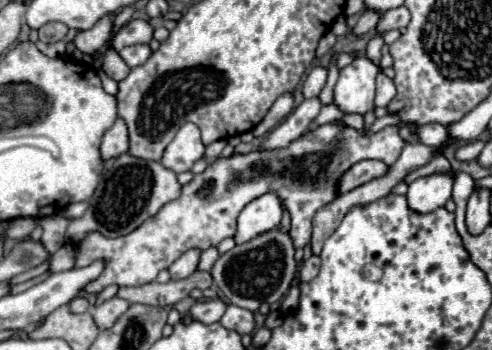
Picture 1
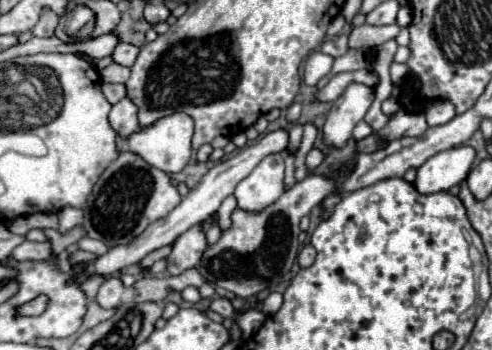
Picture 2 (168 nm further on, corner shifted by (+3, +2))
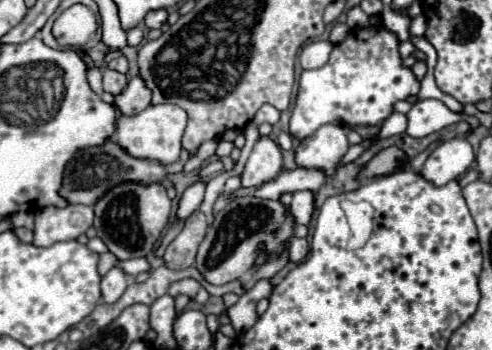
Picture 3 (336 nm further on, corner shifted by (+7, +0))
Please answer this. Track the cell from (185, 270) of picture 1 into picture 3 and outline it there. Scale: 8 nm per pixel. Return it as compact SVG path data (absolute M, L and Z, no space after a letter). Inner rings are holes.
M195 212L185 220L183 230L177 234L177 238L167 246L165 250L165 266L171 270L189 268L195 262L197 248L207 232L207 218L203 212Z

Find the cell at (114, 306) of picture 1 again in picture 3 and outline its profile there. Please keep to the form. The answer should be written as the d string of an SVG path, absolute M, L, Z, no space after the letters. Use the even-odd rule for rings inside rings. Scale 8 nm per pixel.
M111 268L103 280L101 280L101 298L105 304L113 304L121 298L121 294L125 292L127 288L127 280L125 280L125 274L123 270L119 268Z

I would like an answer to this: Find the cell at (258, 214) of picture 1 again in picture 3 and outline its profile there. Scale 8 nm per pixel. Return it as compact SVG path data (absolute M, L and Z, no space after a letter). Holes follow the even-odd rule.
M261 136L243 168L241 186L259 188L265 182L275 180L283 170L281 148L267 136Z

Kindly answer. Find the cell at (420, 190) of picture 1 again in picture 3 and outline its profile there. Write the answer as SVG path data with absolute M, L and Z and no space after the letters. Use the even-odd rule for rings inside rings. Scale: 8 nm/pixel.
M453 138L449 142L439 144L423 164L421 176L435 184L445 186L451 180L457 180L467 172L467 168L473 164L475 154L469 142L465 138Z

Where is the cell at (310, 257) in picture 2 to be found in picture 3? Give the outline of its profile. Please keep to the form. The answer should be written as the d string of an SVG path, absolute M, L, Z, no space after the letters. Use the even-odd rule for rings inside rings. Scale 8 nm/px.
M293 238L291 240L291 248L289 248L289 260L299 264L309 252L309 242L305 238Z

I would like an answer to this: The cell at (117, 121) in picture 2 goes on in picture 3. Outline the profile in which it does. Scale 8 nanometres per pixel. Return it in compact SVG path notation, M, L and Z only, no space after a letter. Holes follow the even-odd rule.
M135 76L127 88L115 96L115 106L121 114L127 116L135 116L137 112L143 112L151 102L151 92L145 88L143 80L139 76Z

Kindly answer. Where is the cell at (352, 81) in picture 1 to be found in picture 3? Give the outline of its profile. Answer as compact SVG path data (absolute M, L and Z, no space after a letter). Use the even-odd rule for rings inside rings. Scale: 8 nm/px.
M327 124L299 144L295 160L301 168L321 168L327 174L333 174L339 158L347 152L347 148L349 142L345 128Z

